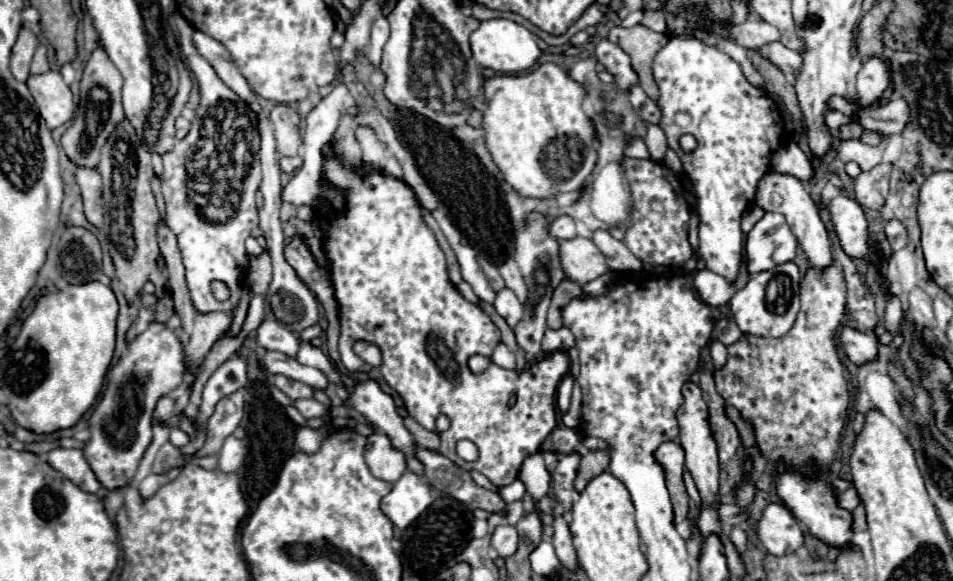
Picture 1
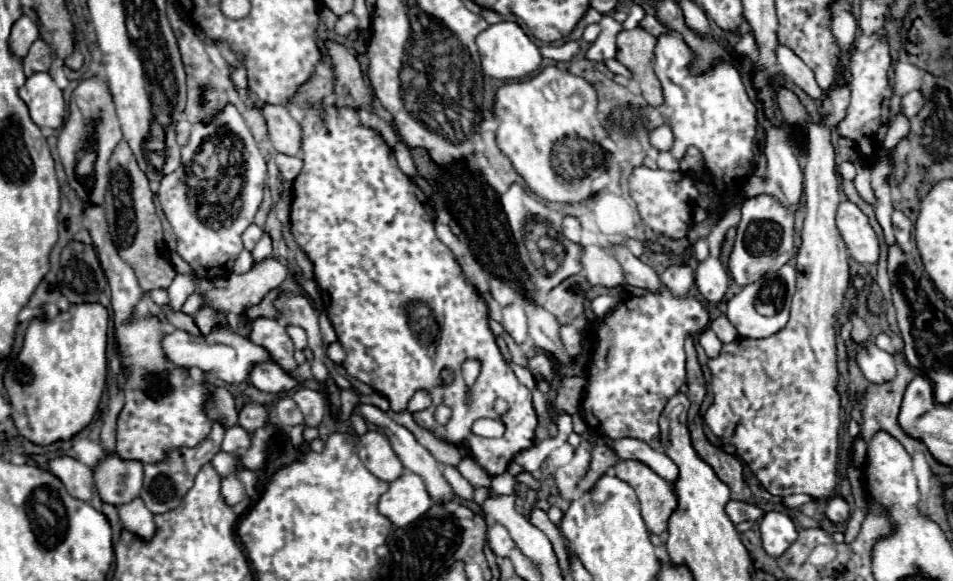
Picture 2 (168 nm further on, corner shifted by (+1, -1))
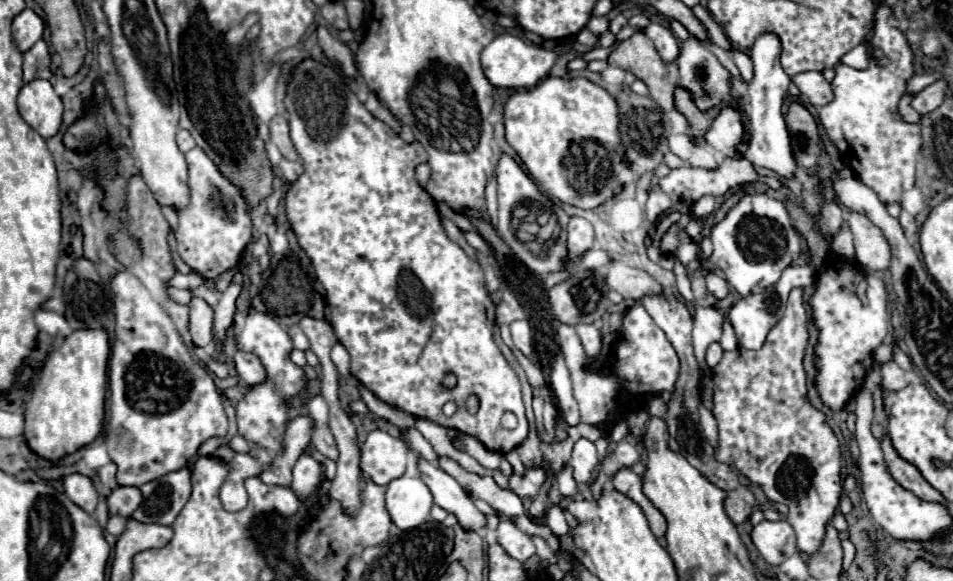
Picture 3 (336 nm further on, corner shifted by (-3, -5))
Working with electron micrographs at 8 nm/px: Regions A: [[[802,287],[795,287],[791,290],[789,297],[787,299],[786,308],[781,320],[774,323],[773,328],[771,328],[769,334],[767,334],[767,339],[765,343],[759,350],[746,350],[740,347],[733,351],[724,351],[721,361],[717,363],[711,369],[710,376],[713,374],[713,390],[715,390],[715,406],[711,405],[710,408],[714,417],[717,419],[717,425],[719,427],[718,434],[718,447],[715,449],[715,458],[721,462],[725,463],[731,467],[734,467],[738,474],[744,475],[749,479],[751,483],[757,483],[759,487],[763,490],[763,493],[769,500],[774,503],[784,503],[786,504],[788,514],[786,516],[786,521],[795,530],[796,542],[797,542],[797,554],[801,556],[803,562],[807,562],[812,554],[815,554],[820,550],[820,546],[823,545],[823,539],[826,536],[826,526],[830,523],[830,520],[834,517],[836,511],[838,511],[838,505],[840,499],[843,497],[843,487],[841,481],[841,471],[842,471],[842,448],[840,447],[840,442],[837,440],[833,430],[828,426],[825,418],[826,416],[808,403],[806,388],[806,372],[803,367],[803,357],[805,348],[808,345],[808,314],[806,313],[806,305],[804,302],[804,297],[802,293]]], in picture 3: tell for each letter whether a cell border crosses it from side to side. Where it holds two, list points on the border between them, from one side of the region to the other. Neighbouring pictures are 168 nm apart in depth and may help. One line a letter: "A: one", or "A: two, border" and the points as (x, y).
A: one

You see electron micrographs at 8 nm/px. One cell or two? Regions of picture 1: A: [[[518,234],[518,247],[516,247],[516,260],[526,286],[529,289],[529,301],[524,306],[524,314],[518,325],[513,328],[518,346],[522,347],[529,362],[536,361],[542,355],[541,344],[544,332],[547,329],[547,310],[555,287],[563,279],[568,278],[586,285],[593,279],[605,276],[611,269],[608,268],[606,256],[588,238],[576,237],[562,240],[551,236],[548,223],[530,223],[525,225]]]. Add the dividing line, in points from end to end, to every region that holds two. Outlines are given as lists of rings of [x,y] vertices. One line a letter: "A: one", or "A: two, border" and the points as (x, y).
A: two, border (559, 241), (559, 263), (567, 277)

